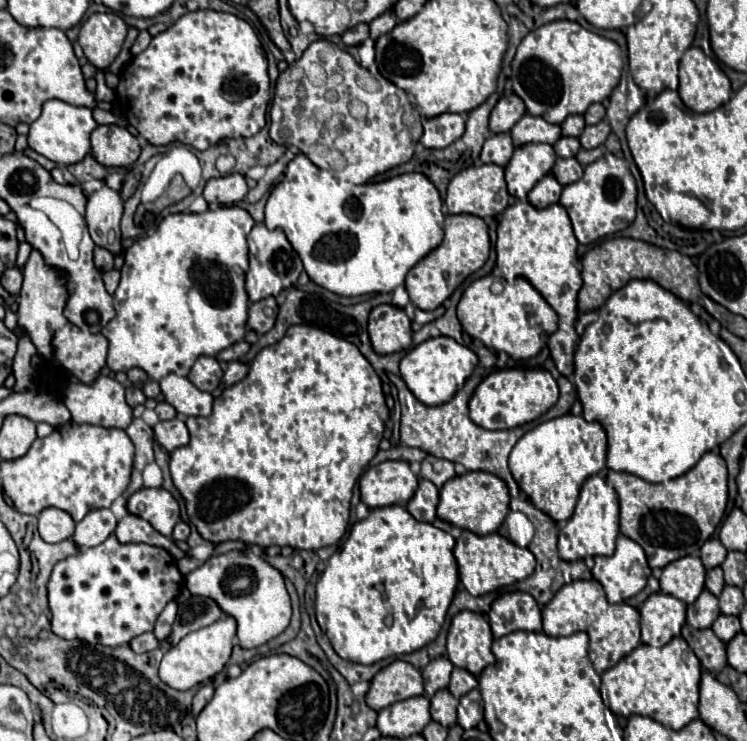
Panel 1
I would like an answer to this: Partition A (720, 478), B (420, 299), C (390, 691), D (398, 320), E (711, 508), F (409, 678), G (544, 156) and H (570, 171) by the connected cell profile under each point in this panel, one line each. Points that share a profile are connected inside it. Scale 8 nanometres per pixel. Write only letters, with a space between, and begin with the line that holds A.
A E
B
C F
D
G
H

